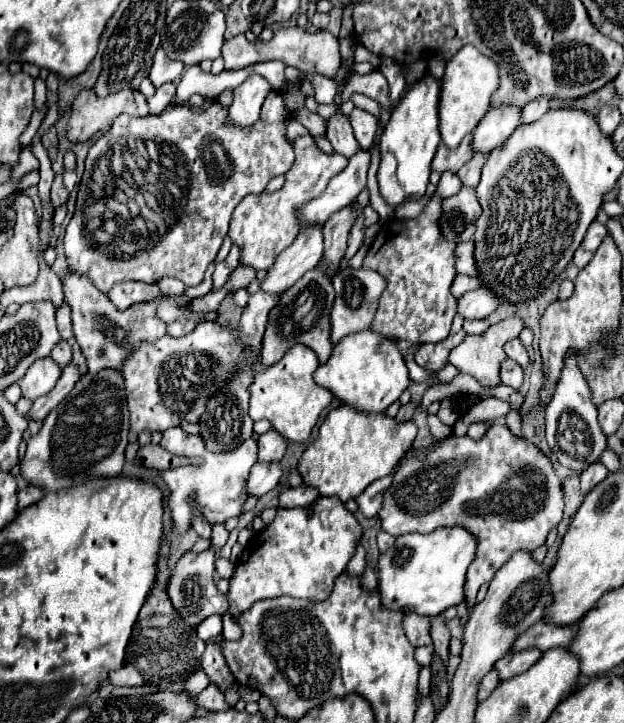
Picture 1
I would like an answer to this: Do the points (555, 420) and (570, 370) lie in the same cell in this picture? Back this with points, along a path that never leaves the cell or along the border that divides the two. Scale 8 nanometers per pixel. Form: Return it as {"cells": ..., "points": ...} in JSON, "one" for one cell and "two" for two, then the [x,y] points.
{"cells":"one","points":[[553,419]]}

